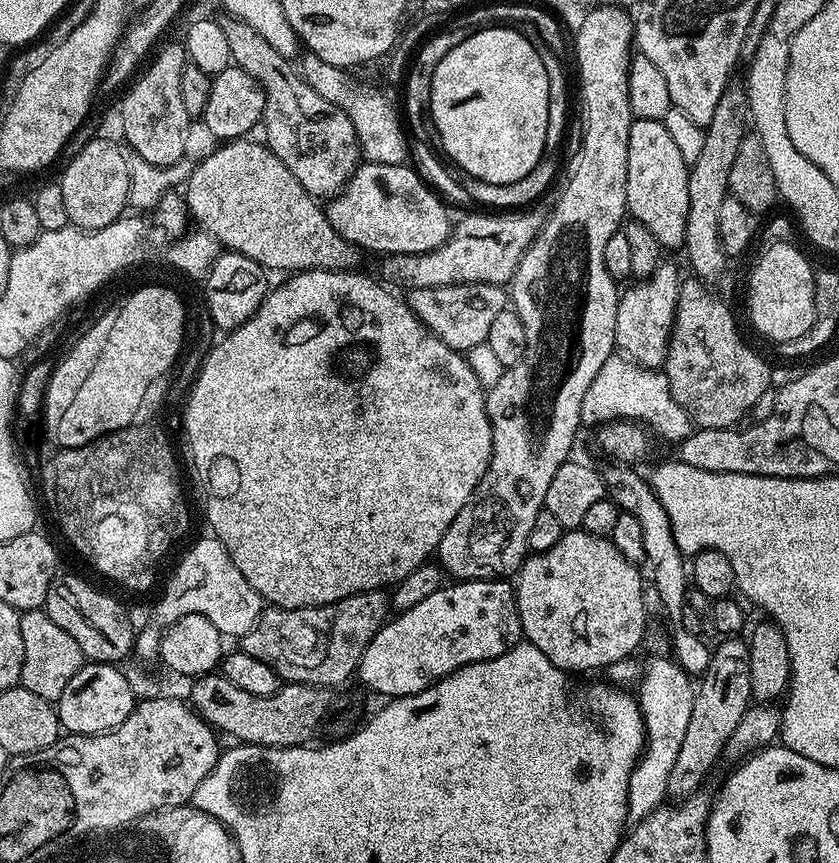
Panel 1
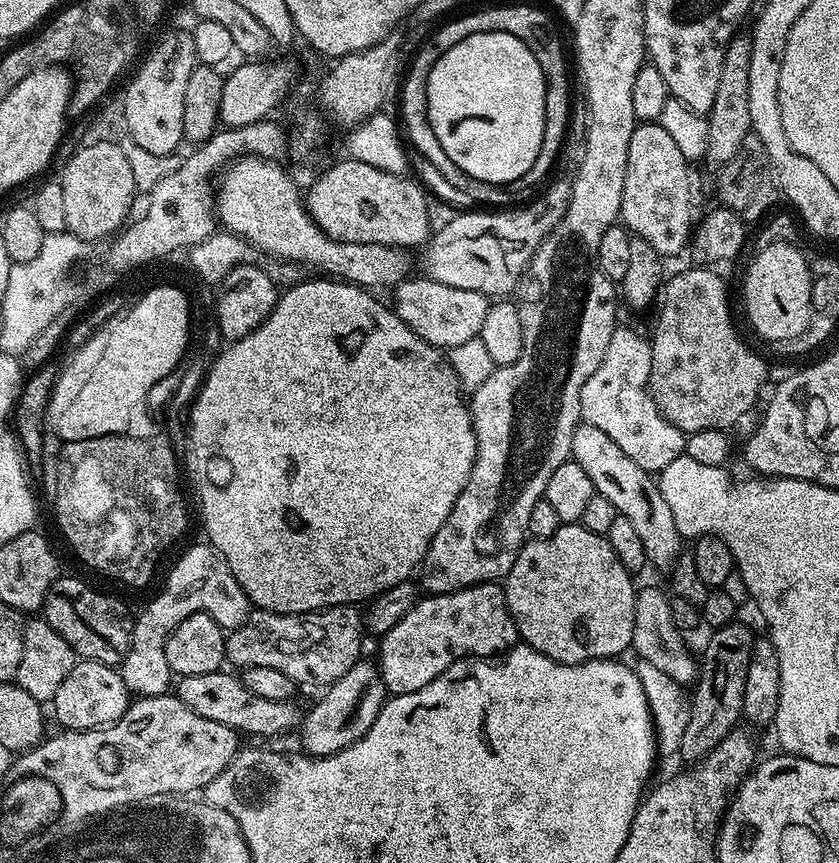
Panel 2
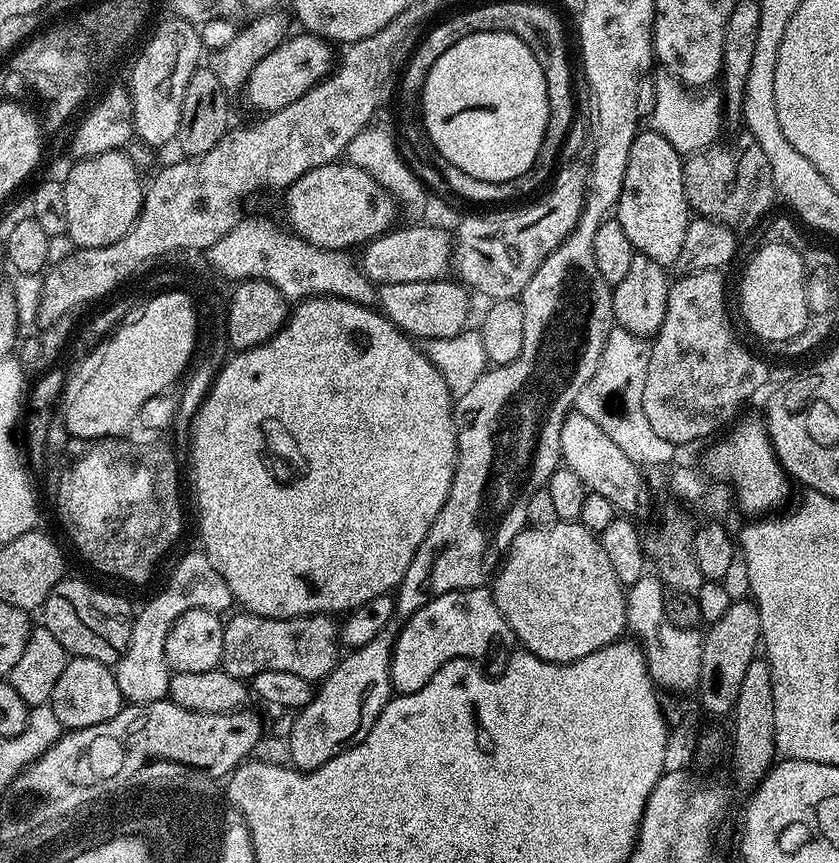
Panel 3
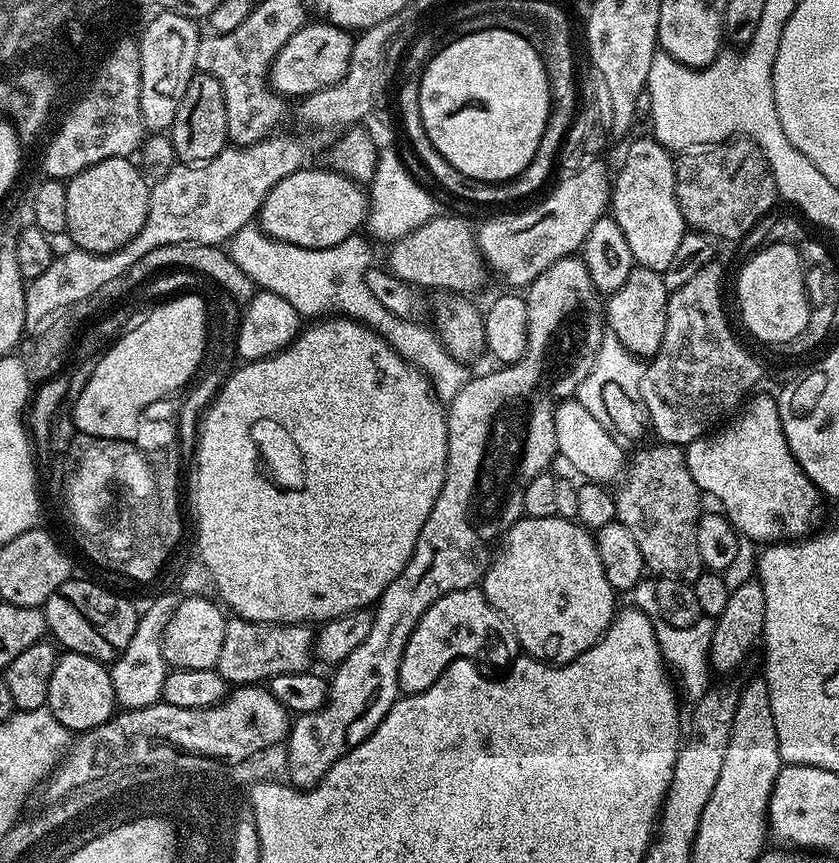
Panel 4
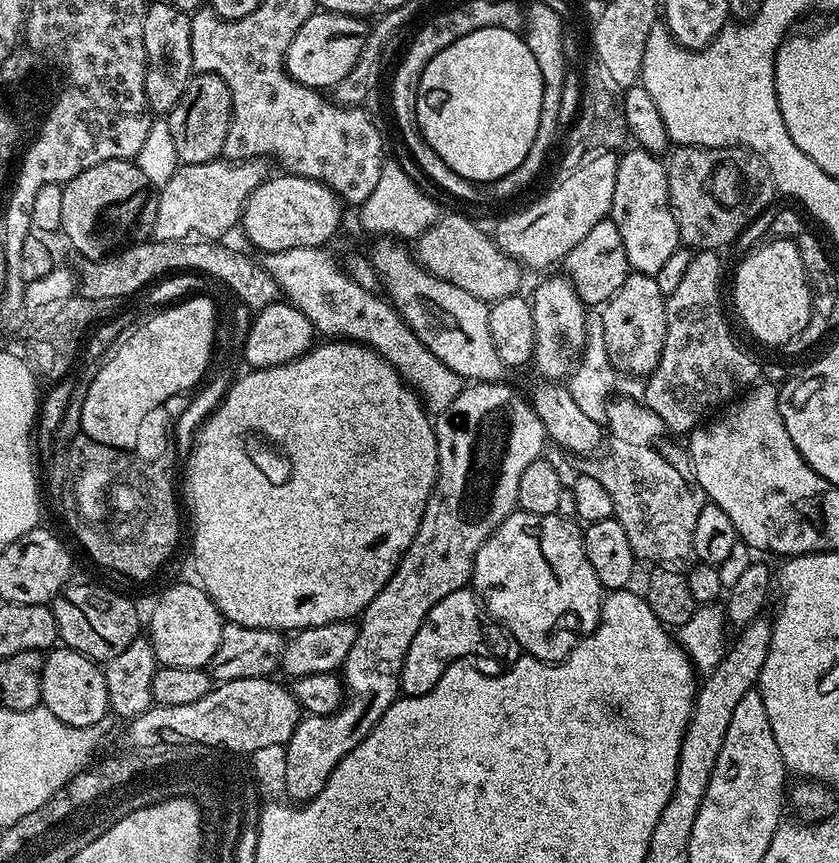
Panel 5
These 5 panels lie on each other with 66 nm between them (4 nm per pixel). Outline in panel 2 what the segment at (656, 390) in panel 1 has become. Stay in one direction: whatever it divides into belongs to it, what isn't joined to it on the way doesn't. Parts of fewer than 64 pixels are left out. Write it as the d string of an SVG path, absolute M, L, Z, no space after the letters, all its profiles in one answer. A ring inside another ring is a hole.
M616 327L598 370L582 386L580 418L585 424L598 426L602 434L610 434L626 458L638 462L638 466L656 470L669 466L676 456L685 455L686 434L656 409L648 390L651 365L651 343L630 328Z

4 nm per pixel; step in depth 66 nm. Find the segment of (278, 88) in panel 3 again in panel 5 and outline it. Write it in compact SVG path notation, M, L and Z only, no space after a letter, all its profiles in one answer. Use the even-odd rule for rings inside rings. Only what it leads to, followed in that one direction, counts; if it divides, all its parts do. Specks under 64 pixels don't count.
M317 10L294 34L290 46L286 50L284 65L288 73L302 86L317 90L332 90L341 84L354 70L358 58L364 49L364 43L368 41L370 24L367 19L350 14L338 14L337 12L325 12Z

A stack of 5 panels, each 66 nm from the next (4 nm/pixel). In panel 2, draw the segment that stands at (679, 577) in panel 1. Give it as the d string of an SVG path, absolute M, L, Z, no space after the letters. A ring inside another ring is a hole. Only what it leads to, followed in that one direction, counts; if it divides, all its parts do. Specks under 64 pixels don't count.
M583 422L577 424L574 430L571 459L576 460L578 466L582 466L582 470L586 470L597 495L609 499L616 512L633 523L634 530L646 549L649 563L665 572L669 571L681 555L680 548L684 540L677 530L670 506L667 505L666 498L663 498L653 473L638 466L638 462L626 458L626 454L622 454L618 442L614 442L610 434L602 434L598 426L590 426Z

